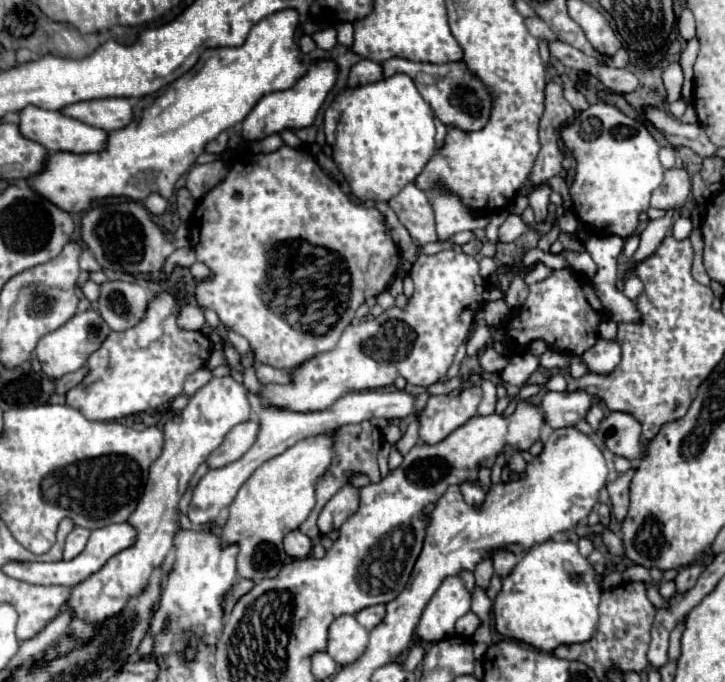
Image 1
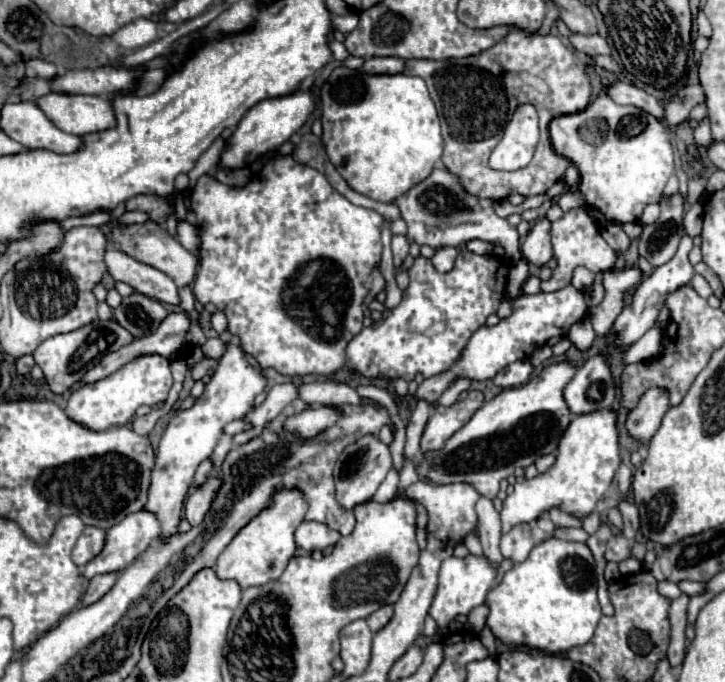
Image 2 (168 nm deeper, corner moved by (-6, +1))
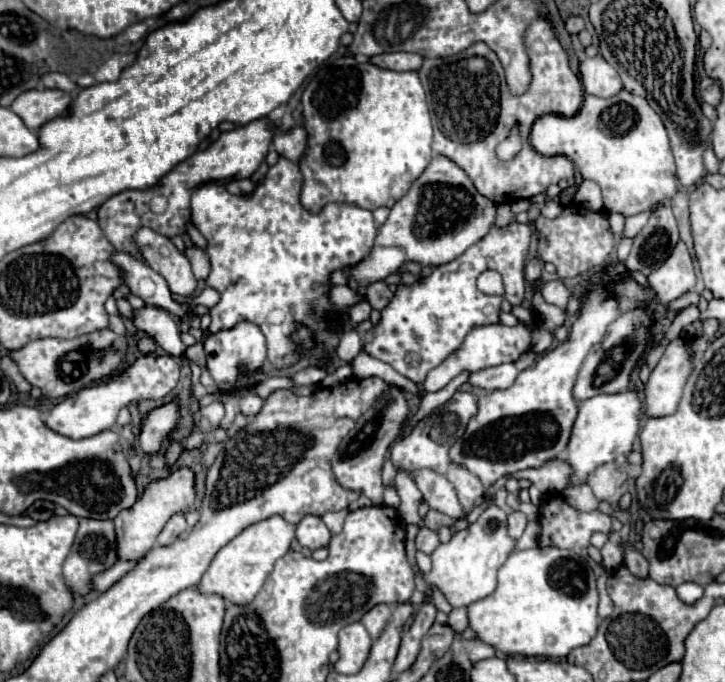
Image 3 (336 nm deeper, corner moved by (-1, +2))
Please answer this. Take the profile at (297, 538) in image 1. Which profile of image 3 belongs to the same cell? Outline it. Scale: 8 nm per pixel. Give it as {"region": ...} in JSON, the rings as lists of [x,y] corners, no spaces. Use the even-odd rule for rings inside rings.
{"region":[[[307,515],[299,525],[297,525],[297,541],[301,543],[301,547],[307,549],[319,549],[319,547],[327,547],[331,539],[329,529],[325,527],[321,517],[313,517]]]}

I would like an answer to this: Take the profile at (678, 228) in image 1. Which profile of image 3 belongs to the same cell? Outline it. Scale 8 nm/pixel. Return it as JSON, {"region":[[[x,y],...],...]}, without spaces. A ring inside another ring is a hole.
{"region":[[[683,241],[677,243],[677,247],[673,249],[673,253],[665,261],[665,265],[649,275],[651,293],[661,303],[669,303],[673,299],[685,295],[687,291],[691,291],[695,287],[695,281],[697,281],[697,277],[695,277],[693,261],[691,261],[691,255]]]}

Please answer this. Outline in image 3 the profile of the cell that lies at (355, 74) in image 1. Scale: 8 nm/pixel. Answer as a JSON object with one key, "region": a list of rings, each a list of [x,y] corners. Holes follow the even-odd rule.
{"region":[[[383,53],[375,55],[369,61],[391,71],[417,71],[421,67],[423,57],[419,53]]]}

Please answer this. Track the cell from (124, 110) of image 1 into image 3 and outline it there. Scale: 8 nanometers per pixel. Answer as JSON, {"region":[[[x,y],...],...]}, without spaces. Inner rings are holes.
{"region":[[[31,89],[21,93],[11,109],[29,125],[29,129],[37,131],[43,123],[55,119],[57,115],[65,115],[71,107],[73,97],[59,89]]]}

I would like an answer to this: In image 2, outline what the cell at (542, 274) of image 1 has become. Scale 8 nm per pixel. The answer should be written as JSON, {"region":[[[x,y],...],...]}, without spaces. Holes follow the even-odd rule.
{"region":[[[582,208],[568,210],[560,220],[552,222],[551,241],[554,241],[554,258],[556,258],[558,266],[554,268],[552,278],[550,278],[550,280],[544,280],[544,282],[540,284],[542,292],[554,292],[554,290],[560,290],[562,286],[566,286],[566,284],[572,280],[572,270],[574,270],[576,266],[586,266],[586,268],[592,270],[592,272],[614,270],[614,266],[616,266],[618,252],[612,250],[612,248],[606,244],[606,240],[604,240],[602,234],[598,232],[598,228],[594,226],[594,222],[590,220],[590,216],[588,216]]]}

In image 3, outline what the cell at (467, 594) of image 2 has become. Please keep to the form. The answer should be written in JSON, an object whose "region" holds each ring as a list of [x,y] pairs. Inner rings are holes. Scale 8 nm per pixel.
{"region":[[[489,505],[475,523],[455,531],[451,541],[441,543],[435,549],[431,555],[433,569],[425,579],[435,583],[453,607],[467,607],[469,603],[493,593],[497,585],[499,565],[503,565],[509,553],[513,553],[515,543],[517,541],[513,541],[513,537],[507,533],[507,513],[497,505]]]}

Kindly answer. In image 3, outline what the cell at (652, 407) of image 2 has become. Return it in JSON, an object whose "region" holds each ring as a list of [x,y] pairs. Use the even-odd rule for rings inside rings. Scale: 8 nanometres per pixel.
{"region":[[[675,339],[665,347],[655,371],[645,385],[645,411],[651,417],[669,415],[677,409],[687,377],[693,369],[693,351],[689,341]]]}

